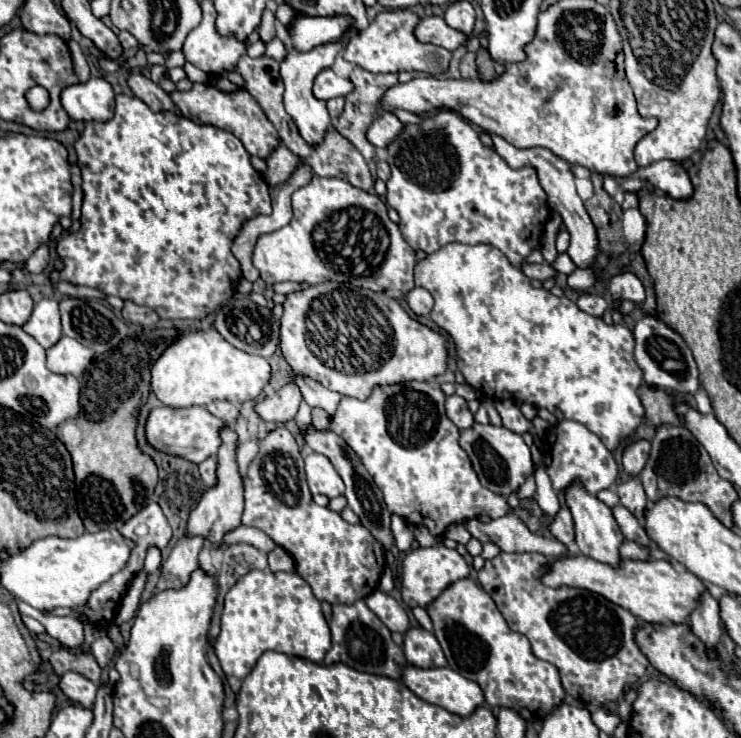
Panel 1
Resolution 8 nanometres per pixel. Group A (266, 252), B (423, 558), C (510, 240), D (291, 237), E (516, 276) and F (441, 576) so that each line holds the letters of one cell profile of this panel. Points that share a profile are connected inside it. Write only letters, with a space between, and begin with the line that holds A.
A D
B F
C
E

